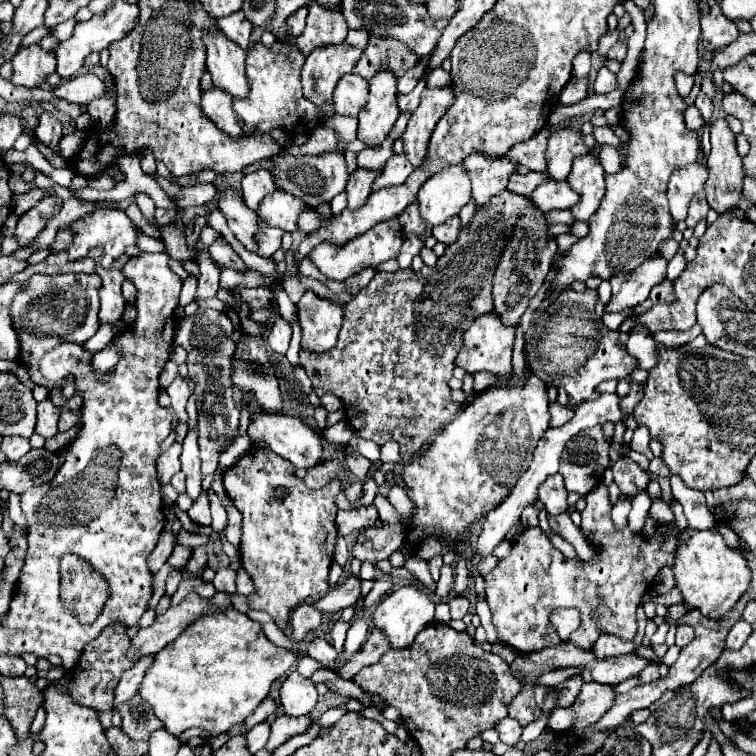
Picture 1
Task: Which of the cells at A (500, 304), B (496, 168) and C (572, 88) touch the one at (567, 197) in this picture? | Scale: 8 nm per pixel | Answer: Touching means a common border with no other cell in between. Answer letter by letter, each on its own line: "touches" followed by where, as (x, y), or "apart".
A: touches (539, 208)
B: apart
C: apart

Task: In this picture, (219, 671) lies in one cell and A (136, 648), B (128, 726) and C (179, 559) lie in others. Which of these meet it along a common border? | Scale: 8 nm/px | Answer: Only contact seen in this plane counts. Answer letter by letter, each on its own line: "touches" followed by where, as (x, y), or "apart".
A: touches (189, 624)
B: touches (151, 709)
C: apart

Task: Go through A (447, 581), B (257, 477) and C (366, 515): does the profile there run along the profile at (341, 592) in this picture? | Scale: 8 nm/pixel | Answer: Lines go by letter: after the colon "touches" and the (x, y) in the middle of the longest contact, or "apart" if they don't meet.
A: apart
B: touches (320, 595)
C: apart

